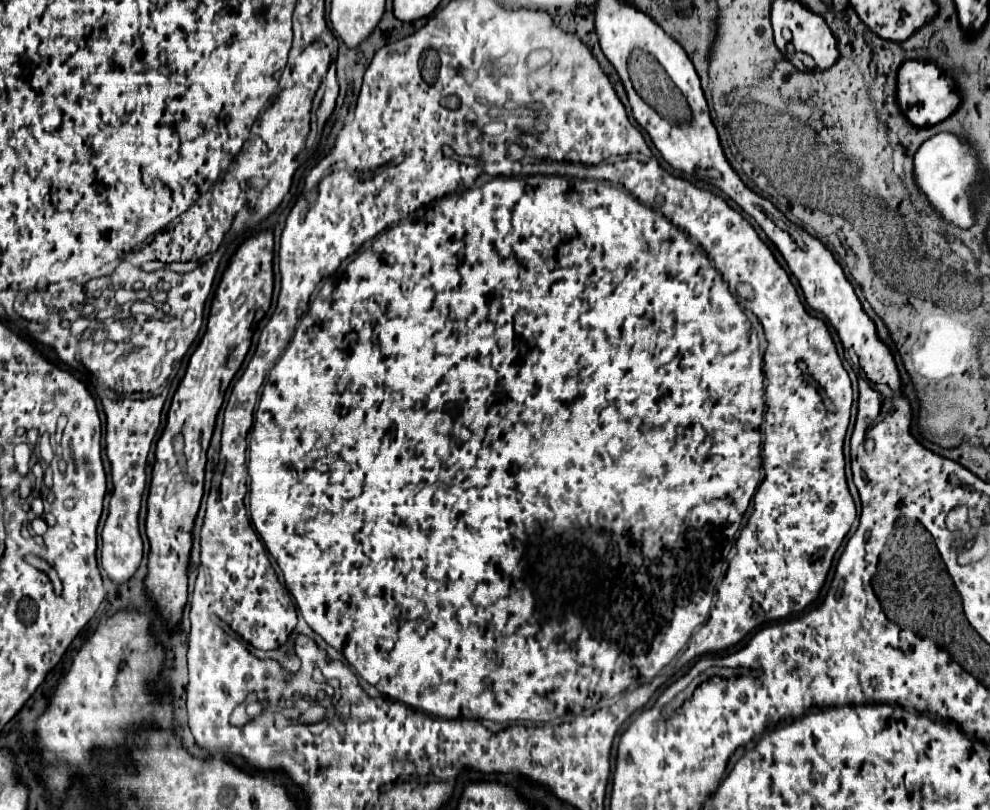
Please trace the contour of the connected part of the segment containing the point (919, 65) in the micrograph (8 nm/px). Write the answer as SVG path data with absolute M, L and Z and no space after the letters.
M907 60L899 68L897 100L913 126L927 128L943 122L943 118L949 118L959 108L959 90L955 90L955 82L951 82L951 78L947 78L947 74L943 74L933 62Z

